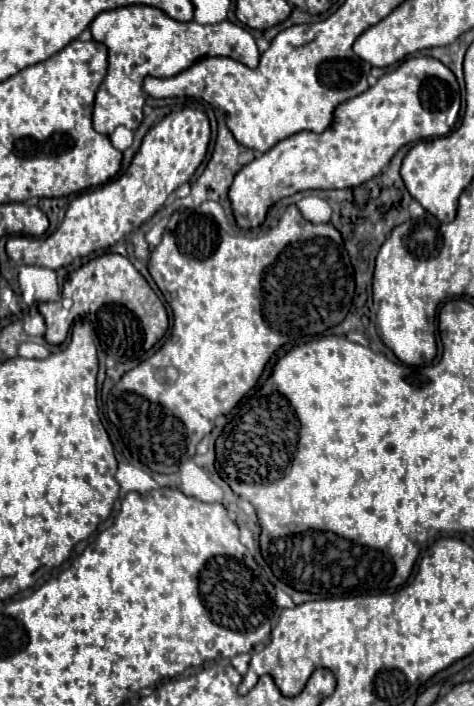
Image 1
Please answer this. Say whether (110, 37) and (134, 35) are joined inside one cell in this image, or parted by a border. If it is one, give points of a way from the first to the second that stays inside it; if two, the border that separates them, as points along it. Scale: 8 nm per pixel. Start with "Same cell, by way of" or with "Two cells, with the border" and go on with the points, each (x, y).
Same cell, by way of (120, 33)

